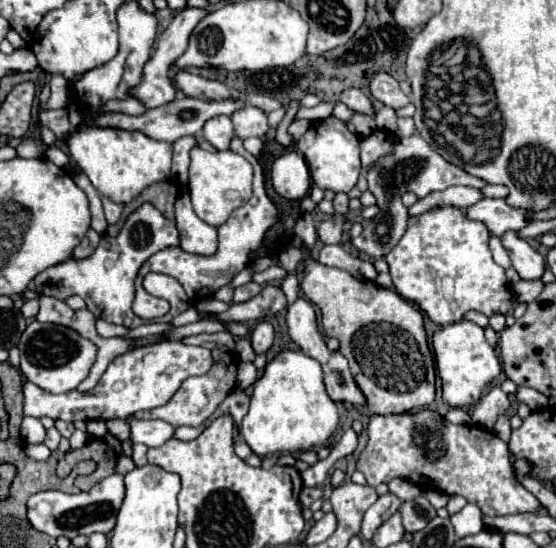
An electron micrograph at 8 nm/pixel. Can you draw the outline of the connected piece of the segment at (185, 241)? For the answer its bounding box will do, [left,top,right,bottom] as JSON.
[174,193,218,255]

